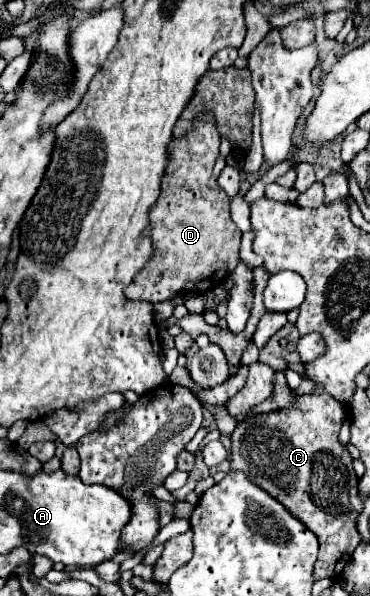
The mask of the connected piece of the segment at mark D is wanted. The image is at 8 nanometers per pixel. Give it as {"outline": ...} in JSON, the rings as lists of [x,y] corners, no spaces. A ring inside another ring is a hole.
{"outline":[[[208,115],[202,119],[196,119],[196,125],[186,137],[172,141],[170,145],[172,161],[162,181],[162,193],[156,205],[150,209],[154,257],[136,275],[136,279],[124,289],[128,299],[160,303],[160,301],[172,299],[174,295],[206,293],[220,287],[224,279],[232,273],[232,269],[236,269],[242,233],[230,217],[230,197],[224,193],[224,189],[218,185],[216,177],[212,175],[212,167],[218,159],[218,147],[220,147],[220,133],[216,131],[214,119]]]}

